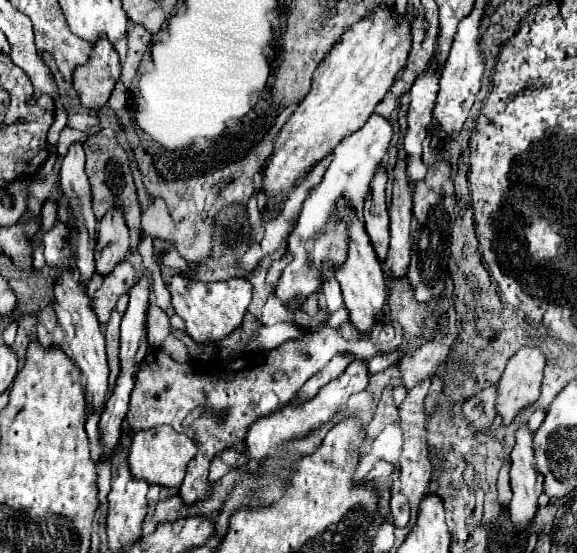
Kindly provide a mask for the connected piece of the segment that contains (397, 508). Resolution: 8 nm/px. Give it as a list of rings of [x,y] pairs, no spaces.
[[[396,493],[390,499],[390,511],[392,511],[392,519],[396,527],[406,527],[408,519],[410,519],[410,509],[408,509],[408,501],[406,497],[402,497],[400,493]]]

